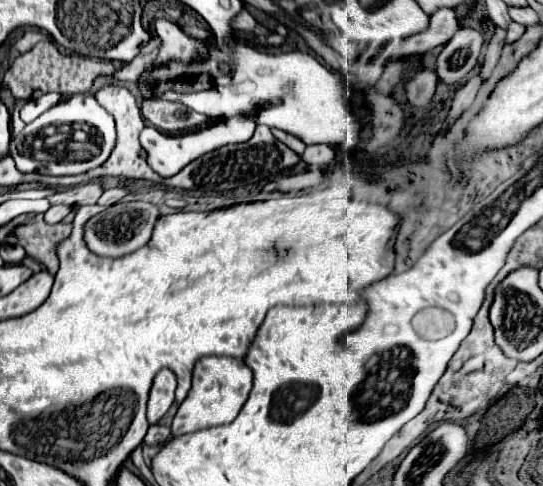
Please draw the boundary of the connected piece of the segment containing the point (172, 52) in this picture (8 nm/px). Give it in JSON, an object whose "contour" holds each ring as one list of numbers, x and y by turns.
{"contour":[[165,18,157,20,155,30,157,30,157,36,161,38,161,46,153,66,163,66,169,62,189,64,193,60,205,60,209,56,205,42,197,42,193,36,185,34,171,20,165,20]]}

